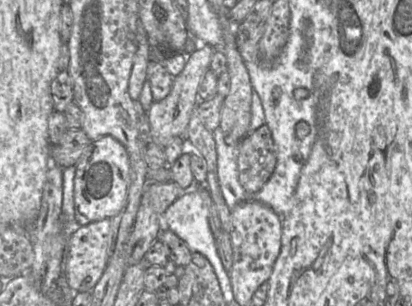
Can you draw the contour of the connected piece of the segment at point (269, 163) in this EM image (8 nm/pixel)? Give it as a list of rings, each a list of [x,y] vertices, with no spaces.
[[[264,124],[248,133],[239,143],[238,179],[248,192],[259,191],[276,167],[276,146],[269,127]]]

